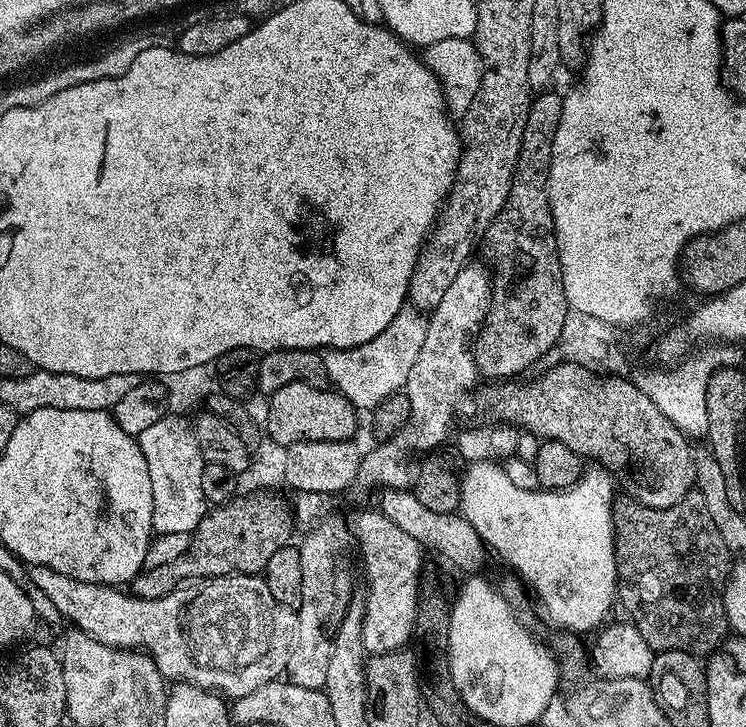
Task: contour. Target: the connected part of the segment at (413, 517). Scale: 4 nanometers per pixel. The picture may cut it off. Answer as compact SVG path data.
M389 488L381 491L379 511L384 513L394 526L402 526L410 538L414 538L422 546L433 548L440 556L445 556L450 563L462 571L464 574L472 574L475 568L480 568L484 564L484 552L486 545L483 538L478 534L478 530L463 515L447 512L446 514L434 514L434 510L426 510L422 506L419 496L412 490L401 490L399 488Z

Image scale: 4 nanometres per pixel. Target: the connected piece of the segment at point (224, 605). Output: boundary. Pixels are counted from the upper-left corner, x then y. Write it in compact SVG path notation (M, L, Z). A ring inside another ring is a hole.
M46 566L33 567L31 574L35 584L42 586L42 590L46 590L46 595L50 598L50 602L54 602L54 606L58 606L61 617L63 617L67 623L69 620L72 626L75 626L79 631L90 634L93 638L102 641L106 646L110 646L111 648L126 648L147 652L148 655L152 657L153 662L158 666L158 670L163 674L165 681L195 684L197 689L215 690L225 697L235 698L237 696L250 694L250 690L258 690L258 686L266 686L266 682L281 679L286 673L291 643L294 642L296 638L297 613L293 611L293 609L286 607L284 604L279 604L278 601L276 601L274 594L270 594L270 586L263 575L237 572L234 576L202 578L201 580L193 580L181 584L179 588L174 589L170 594L166 594L160 600L137 600L129 595L127 591L121 590L119 587L106 584L91 584L90 582L75 580L66 574L58 574L58 570L50 570Z

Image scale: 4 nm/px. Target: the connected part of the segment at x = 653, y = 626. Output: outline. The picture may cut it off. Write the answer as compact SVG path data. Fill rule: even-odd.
M693 490L682 502L665 508L648 508L635 498L617 499L612 510L612 527L616 530L618 604L628 611L630 623L656 652L682 650L691 656L711 656L730 632L724 605L730 557L718 526L714 526L714 518L710 518L710 510L706 510L706 498Z

